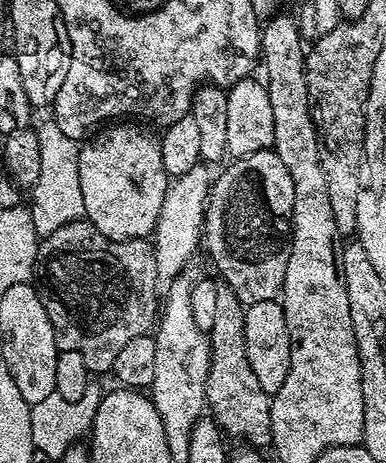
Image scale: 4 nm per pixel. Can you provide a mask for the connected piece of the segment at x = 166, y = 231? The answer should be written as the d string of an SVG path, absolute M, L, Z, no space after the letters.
M200 165L189 169L189 173L174 176L170 180L165 201L161 201L161 213L157 217L157 225L153 232L153 242L155 244L155 256L157 257L157 273L160 280L170 281L177 276L184 274L188 270L187 262L195 255L195 250L200 250L203 238L203 217L207 209L207 197L211 193L213 182L212 168L207 165Z

